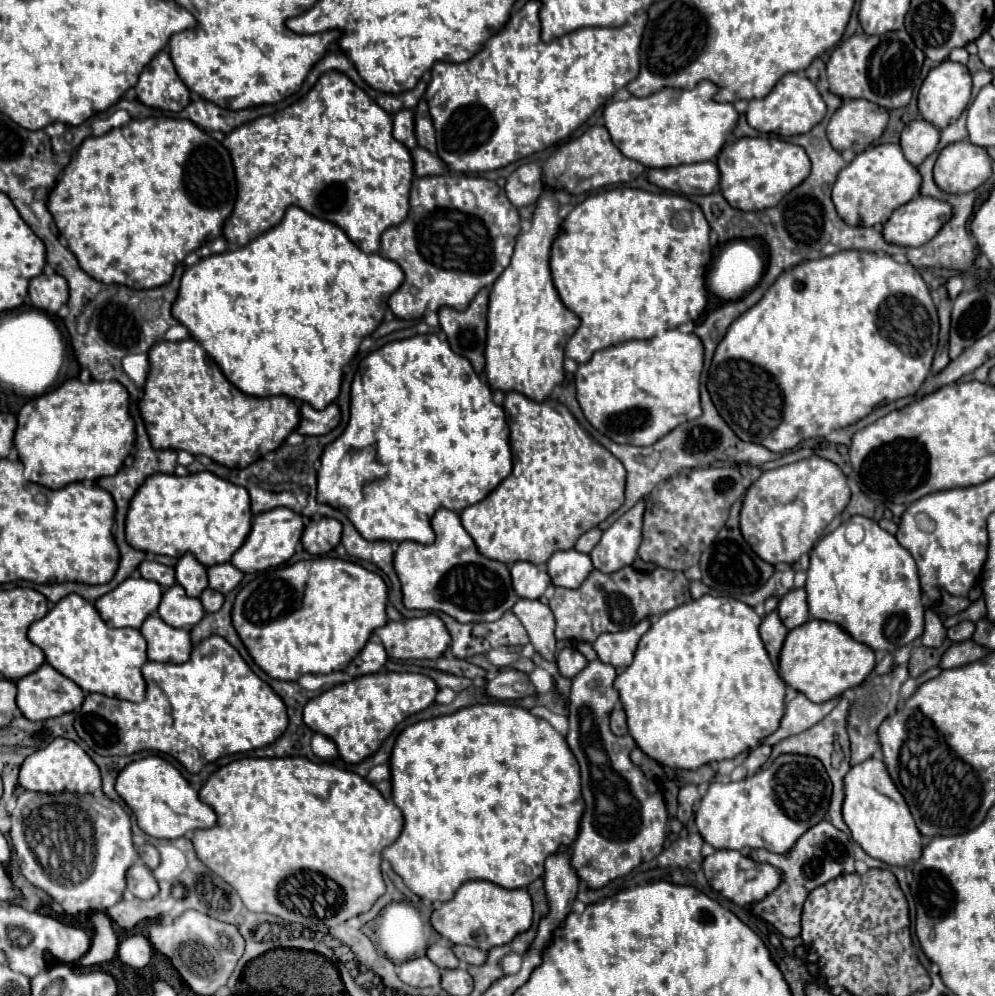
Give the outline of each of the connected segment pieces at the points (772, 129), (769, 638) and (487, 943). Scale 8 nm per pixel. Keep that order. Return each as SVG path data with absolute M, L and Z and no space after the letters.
M801 72L785 74L773 92L761 100L751 100L747 108L747 122L759 132L765 134L777 134L781 138L789 138L795 134L809 132L815 124L819 124L825 116L825 102L821 94L817 92L815 84Z
M775 610L761 620L759 634L761 634L761 640L765 644L765 650L767 650L769 658L771 658L771 662L775 664L777 656L779 656L779 650L783 646L783 640L787 636L787 628L783 626L783 622L781 622L781 618L779 618L779 614Z
M485 880L465 882L451 900L443 902L441 908L433 910L431 914L431 926L443 938L451 940L453 944L481 948L485 952L495 946L511 942L515 934L525 932L531 926L531 920L533 920L533 908L525 888L507 890Z

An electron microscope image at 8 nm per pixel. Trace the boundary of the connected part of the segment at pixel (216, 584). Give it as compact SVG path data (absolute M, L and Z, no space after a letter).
M231 562L225 564L215 564L211 568L207 568L207 576L209 576L209 588L227 594L231 592L243 578L243 572L233 568Z

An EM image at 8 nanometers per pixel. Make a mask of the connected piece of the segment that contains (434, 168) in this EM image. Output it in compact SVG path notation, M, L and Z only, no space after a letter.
M415 148L411 152L411 156L413 156L417 178L421 178L421 176L439 176L439 174L445 172L445 164L425 148Z

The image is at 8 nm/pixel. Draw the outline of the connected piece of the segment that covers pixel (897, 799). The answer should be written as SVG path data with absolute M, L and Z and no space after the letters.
M869 758L861 764L851 766L843 780L845 800L843 800L843 820L849 826L853 840L871 856L885 864L905 866L915 862L921 856L921 834L915 828L913 816L895 788L893 780L887 774L887 768L881 760Z

